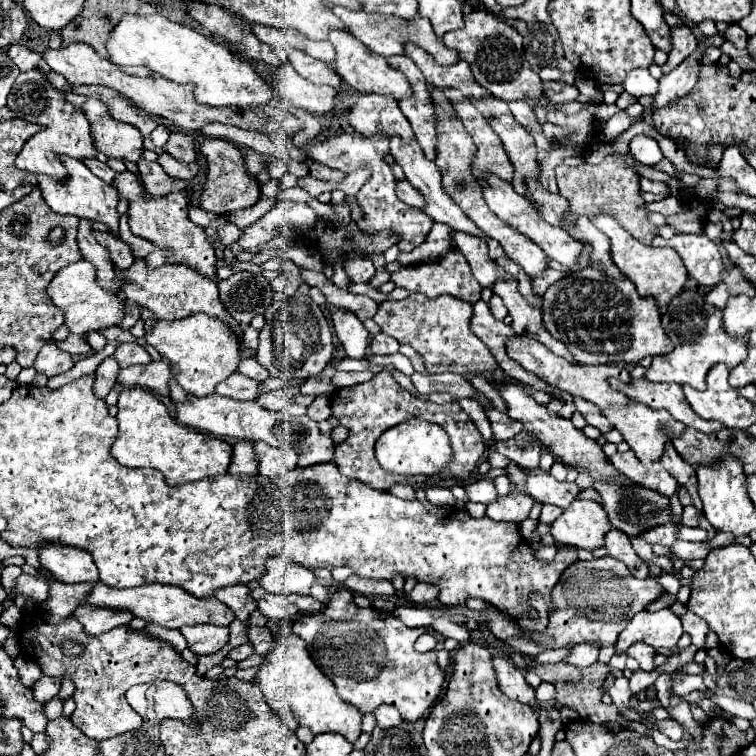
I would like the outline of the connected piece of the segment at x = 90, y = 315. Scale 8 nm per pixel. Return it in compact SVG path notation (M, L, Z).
M87 260L75 262L71 266L63 266L49 282L47 298L51 300L53 306L57 306L63 312L69 332L79 334L79 336L83 336L91 330L103 330L103 328L115 326L117 322L121 322L123 312L125 312L125 302L119 296L97 286L95 268L91 268L91 264Z

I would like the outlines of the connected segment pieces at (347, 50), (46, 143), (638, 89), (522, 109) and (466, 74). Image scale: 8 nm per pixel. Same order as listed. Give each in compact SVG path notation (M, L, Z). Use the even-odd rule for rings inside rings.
M331 30L329 34L329 42L335 46L337 50L337 60L331 64L339 76L357 92L373 92L373 94L385 94L385 96L393 96L395 100L403 100L409 98L413 94L405 74L401 70L395 70L393 66L387 64L387 58L381 54L371 52L367 46L363 46L357 38L353 38L349 32L343 30Z
M37 70L21 72L17 76L17 86L13 86L9 92L7 106L13 112L17 112L17 116L27 118L29 122L39 122L47 126L45 130L35 134L33 140L25 142L21 154L15 160L15 166L19 170L25 170L31 174L45 174L55 182L65 182L67 170L61 164L61 156L71 156L77 160L97 158L97 150L93 148L93 142L91 142L91 130L89 130L87 118L83 118L83 114L65 100L65 96L45 78L45 74Z
M633 70L625 82L623 82L623 88L633 94L635 98L641 98L641 96L655 96L657 90L659 90L659 82L649 74L649 70Z
M509 102L509 108L513 112L513 116L527 128L527 126L535 126L535 114L531 110L531 106L527 102Z
M407 46L407 56L419 66L423 76L431 86L437 88L457 88L465 96L471 94L473 86L477 86L477 80L471 74L471 68L465 60L457 62L455 66L439 66L429 52L421 50L419 46Z

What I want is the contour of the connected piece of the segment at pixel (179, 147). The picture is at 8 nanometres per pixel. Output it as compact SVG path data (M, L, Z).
M171 132L167 144L163 146L163 150L173 156L175 160L183 162L183 164L191 164L195 162L195 150L193 150L195 138L191 134L183 134L183 132Z

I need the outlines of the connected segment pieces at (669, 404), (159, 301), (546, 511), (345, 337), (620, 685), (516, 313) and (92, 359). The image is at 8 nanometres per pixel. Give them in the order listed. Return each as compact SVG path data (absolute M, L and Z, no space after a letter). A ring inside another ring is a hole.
M631 378L629 384L613 380L611 384L615 388L619 388L623 394L627 394L631 400L643 402L645 406L651 406L653 410L665 408L667 412L671 412L671 416L675 420L679 420L685 426L691 426L703 434L713 434L713 432L723 430L721 422L707 422L691 410L691 406L687 404L687 398L683 394L683 388L679 384L657 384L647 378L641 378L641 380Z
M135 260L133 266L123 270L121 274L131 280L123 288L125 298L129 302L137 302L139 306L149 308L155 314L155 318L161 318L161 320L181 320L181 318L193 316L197 312L203 312L207 316L217 316L219 320L223 320L225 326L237 338L241 338L243 330L241 330L239 322L235 318L231 318L227 314L227 310L223 308L223 304L219 300L217 284L207 280L207 278L199 278L199 274L195 274L195 270L187 270L187 266L165 266L165 268L159 268L159 270L149 270L143 260Z
M545 504L543 510L541 510L541 516L539 516L539 522L543 522L543 524L553 524L561 514L563 514L563 508L553 506L553 504Z
M335 310L331 314L331 320L339 342L345 348L345 354L357 360L365 358L369 350L369 332L363 326L363 322L353 312L347 310Z
M617 678L615 684L609 688L609 696L613 698L613 704L617 708L629 708L629 700L633 698L633 692L629 688L627 678Z
M507 278L503 282L499 282L499 286L495 286L493 290L495 294L499 294L509 310L509 316L513 318L511 328L515 334L525 334L535 338L537 342L541 342L547 350L551 350L557 356L563 356L569 362L575 362L575 358L571 356L571 352L567 350L567 346L563 342L559 342L557 338L553 338L541 320L541 310L535 310L533 306L529 306L529 302L519 294L517 288L517 280L515 278Z
M109 342L109 344L103 348L103 352L97 352L97 354L91 354L91 356L79 360L67 374L61 374L61 376L57 376L57 378L49 378L47 388L49 388L49 390L57 390L57 388L61 388L61 386L65 386L65 384L69 384L69 382L85 376L85 374L93 374L93 372L97 370L97 366L99 366L105 358L109 358L111 352L115 352L115 346L119 346L119 342Z

